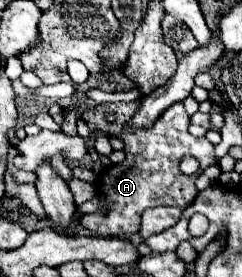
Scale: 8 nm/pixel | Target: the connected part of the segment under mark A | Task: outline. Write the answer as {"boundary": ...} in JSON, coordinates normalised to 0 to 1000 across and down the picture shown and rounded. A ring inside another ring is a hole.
{"boundary":[[[579,365],[545,372],[421,372],[397,379],[364,401],[339,408],[339,437],[380,466],[380,473],[421,473],[455,480],[512,516],[512,552],[521,574],[488,596],[455,596],[405,632],[405,697],[421,718],[421,740],[455,762],[438,776],[421,769],[364,769],[331,783],[331,812],[397,848],[421,856],[504,856],[504,848],[554,848],[579,827],[579,791],[587,769],[612,747],[653,747],[653,740],[719,740],[769,755],[818,704],[802,653],[835,632],[835,617],[868,596],[893,596],[884,574],[884,523],[851,509],[851,495],[802,495],[777,480],[777,444],[785,422],[760,401],[752,372],[719,372],[620,466],[537,466],[537,422],[570,401]],[[438,401],[479,408],[471,444],[438,444],[430,415]],[[760,560],[793,560],[826,581],[826,610],[802,632],[760,632],[736,596]]]}

